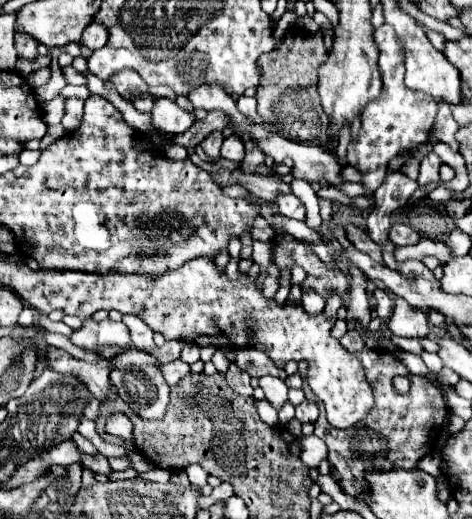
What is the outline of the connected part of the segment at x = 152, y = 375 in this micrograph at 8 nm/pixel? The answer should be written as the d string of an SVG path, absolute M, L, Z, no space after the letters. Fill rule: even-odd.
M125 367L111 371L111 383L117 387L119 397L131 407L135 415L147 421L165 417L169 405L169 385L163 373L155 367Z

